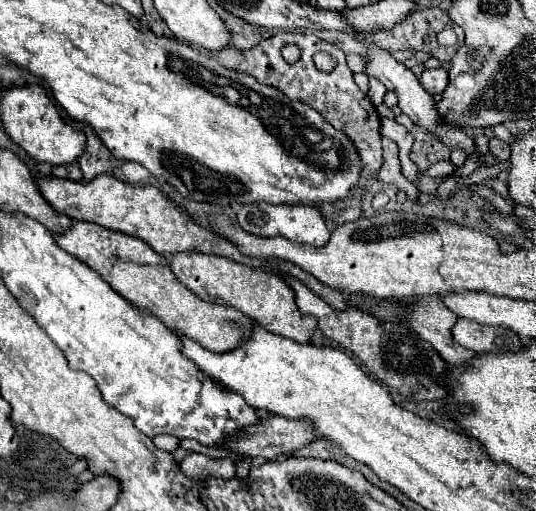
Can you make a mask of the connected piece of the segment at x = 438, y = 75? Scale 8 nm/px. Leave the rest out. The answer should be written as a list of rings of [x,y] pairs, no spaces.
[[[436,68],[436,70],[424,70],[420,76],[420,84],[424,86],[426,92],[442,94],[448,86],[448,70],[446,68]]]

